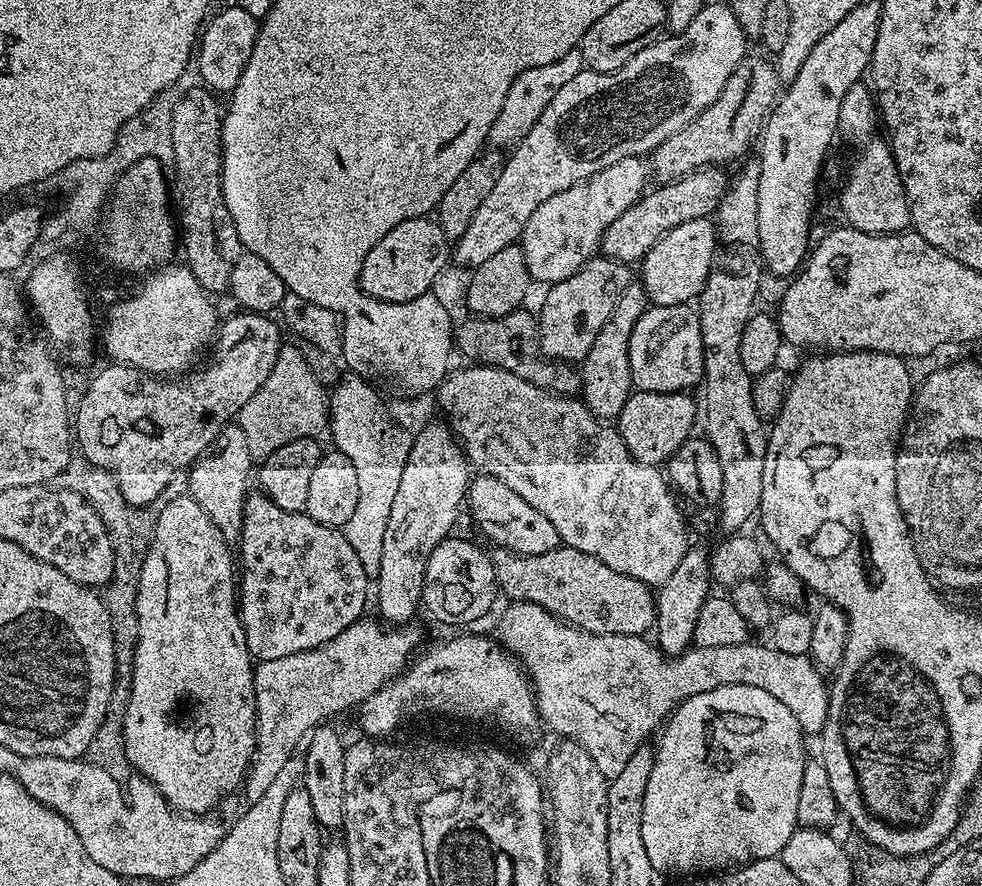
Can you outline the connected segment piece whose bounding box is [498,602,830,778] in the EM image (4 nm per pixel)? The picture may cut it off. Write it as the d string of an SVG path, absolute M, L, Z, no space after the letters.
M512 602L507 606L509 608L500 620L498 640L519 659L534 689L537 713L543 719L545 716L548 720L560 720L568 735L565 737L582 745L586 754L594 758L594 766L598 766L598 770L602 770L606 777L617 776L626 766L627 760L634 755L634 750L649 743L648 735L652 731L655 733L683 700L706 690L718 690L718 686L758 686L758 690L766 690L766 694L778 698L778 702L782 702L782 706L786 706L790 714L798 718L798 726L806 734L824 731L830 688L808 656L782 654L782 650L767 643L749 642L738 646L693 646L682 655L669 658L651 639L644 636L590 634L572 624L565 624L537 604Z

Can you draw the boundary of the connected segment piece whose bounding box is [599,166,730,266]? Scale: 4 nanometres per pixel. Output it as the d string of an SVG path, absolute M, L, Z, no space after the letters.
M720 166L699 168L698 171L686 174L680 180L669 180L661 183L656 186L660 188L654 189L653 192L651 189L647 194L641 196L635 204L632 204L626 210L622 210L622 214L618 214L618 218L614 218L614 222L610 222L610 226L604 232L604 239L600 241L599 251L612 260L617 260L623 264L629 266L639 265L648 251L665 234L670 230L674 230L674 226L682 226L682 222L690 222L694 218L711 217L715 213L720 204L720 199L728 192L730 183L729 173L726 174L724 171L725 169Z

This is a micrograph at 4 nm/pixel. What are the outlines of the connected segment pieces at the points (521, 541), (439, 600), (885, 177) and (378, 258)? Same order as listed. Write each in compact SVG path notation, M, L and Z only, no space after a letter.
M477 475L468 485L466 508L467 511L472 511L472 520L476 523L477 530L490 543L496 544L492 546L497 549L515 552L518 556L537 556L561 547L560 535L558 530L554 530L550 518L534 510L534 506L526 502L522 494L514 494L514 490L510 490L510 486L498 478Z
M456 539L443 540L434 554L430 554L430 562L426 562L422 604L425 609L428 607L434 619L444 624L472 624L491 610L498 597L496 571L487 551L484 553L468 540Z
M854 86L846 90L838 114L840 123L838 132L850 147L856 148L852 156L852 165L848 168L848 177L844 180L844 189L840 192L840 208L851 227L863 232L891 234L905 231L911 225L910 206L906 202L906 190L898 174L896 160L892 156L889 141L876 133L878 128L878 105L873 93L867 87Z
M435 219L404 220L394 226L386 238L378 241L370 254L366 254L366 262L362 262L360 271L360 286L366 295L382 302L405 304L419 296L429 295L432 283L449 260L449 238Z

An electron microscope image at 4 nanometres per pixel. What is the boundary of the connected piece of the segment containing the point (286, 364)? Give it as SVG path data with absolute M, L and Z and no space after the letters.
M290 346L281 347L274 370L258 393L242 408L238 417L254 460L269 457L279 446L294 438L321 435L329 423L329 393L310 372L301 352Z

